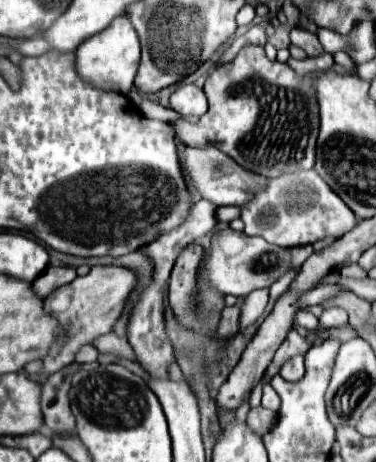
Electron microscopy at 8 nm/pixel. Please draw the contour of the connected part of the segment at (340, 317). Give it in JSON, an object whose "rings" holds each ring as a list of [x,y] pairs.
{"rings":[[[342,308],[324,310],[320,316],[320,328],[340,328],[348,324],[348,314]]]}

